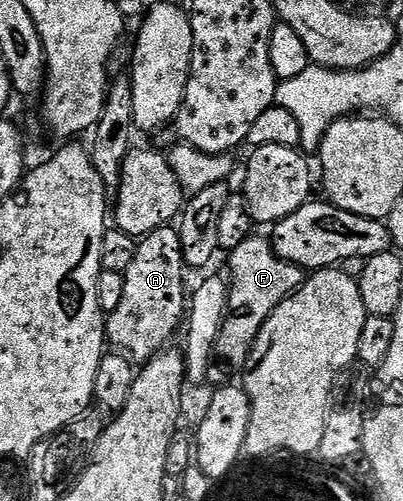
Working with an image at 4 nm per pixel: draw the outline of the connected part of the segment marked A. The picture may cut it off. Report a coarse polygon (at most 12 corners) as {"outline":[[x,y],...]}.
{"outline":[[174,226],[138,240],[105,339],[135,361],[168,346],[189,303]]}

